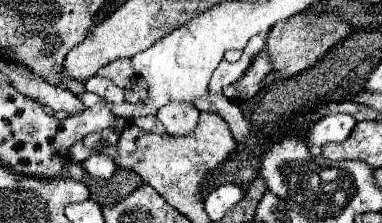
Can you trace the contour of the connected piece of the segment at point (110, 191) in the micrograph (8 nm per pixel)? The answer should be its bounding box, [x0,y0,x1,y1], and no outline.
[63,162,143,206]

